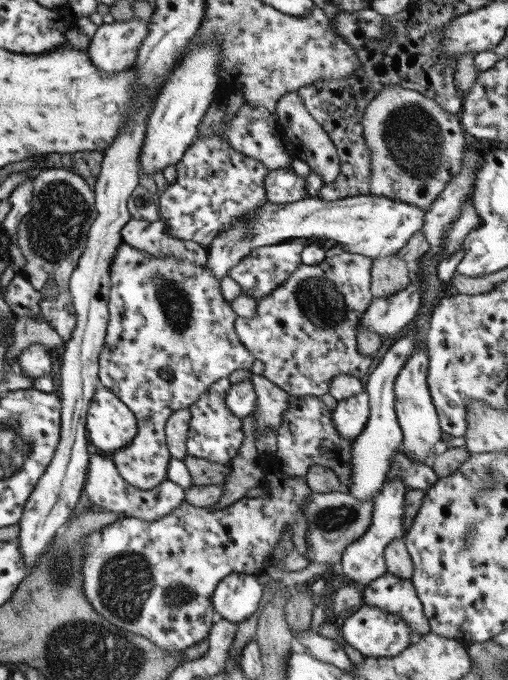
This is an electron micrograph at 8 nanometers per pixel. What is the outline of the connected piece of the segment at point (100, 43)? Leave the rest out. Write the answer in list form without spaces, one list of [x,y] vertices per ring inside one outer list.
[[[133,16],[124,21],[112,21],[110,24],[102,23],[96,26],[95,32],[90,38],[90,43],[85,50],[89,60],[106,75],[130,67],[137,58],[140,44],[147,36],[149,23],[150,18],[144,21]]]

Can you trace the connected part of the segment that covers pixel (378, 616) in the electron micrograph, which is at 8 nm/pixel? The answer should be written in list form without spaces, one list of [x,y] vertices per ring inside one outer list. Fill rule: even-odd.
[[[364,604],[356,611],[352,612],[339,628],[339,634],[343,642],[352,646],[352,650],[362,657],[395,657],[405,651],[411,642],[411,630],[409,626],[397,618],[395,614],[389,614],[379,608],[371,608]]]

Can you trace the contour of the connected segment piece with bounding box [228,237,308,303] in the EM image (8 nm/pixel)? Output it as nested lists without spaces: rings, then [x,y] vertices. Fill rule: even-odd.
[[[291,237],[278,244],[253,248],[247,256],[243,256],[239,263],[234,264],[228,275],[231,280],[239,284],[241,295],[260,303],[264,296],[271,294],[283,281],[301,264],[299,256],[307,245],[307,238]]]

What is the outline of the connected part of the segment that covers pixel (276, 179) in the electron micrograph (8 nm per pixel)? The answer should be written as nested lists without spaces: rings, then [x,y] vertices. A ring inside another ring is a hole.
[[[287,168],[271,170],[263,179],[263,192],[269,203],[289,204],[305,197],[303,180]]]

